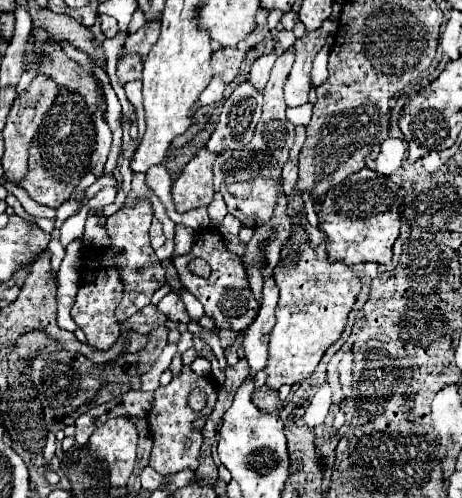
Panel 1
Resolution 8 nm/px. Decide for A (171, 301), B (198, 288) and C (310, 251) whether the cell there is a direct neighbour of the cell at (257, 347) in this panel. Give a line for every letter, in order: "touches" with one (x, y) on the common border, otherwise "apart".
A: apart
B: touches (255, 317)
C: touches (275, 319)

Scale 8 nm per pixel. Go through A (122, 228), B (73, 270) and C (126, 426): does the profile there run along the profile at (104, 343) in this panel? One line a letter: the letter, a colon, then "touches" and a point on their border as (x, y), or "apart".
A: touches (122, 285)
B: touches (72, 305)
C: apart

